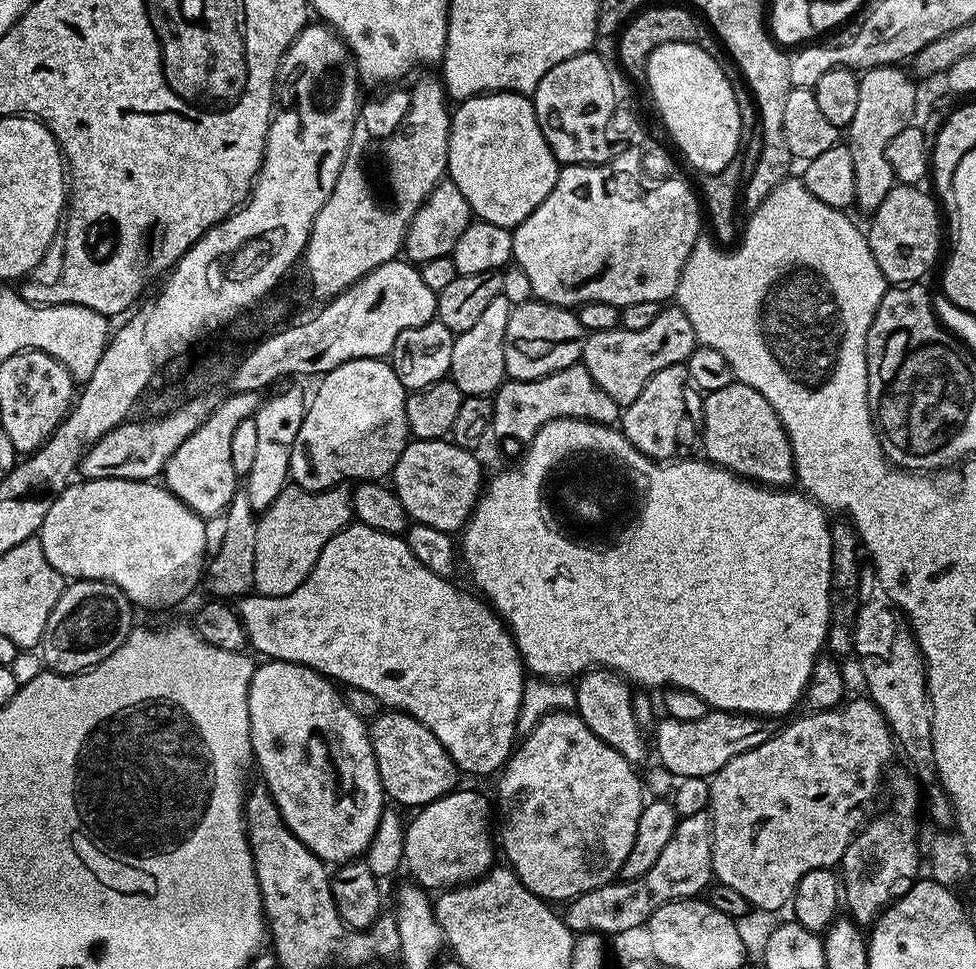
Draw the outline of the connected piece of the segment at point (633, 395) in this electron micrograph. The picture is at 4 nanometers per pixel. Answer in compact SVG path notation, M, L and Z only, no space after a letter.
M678 306L668 307L661 310L658 318L654 318L654 322L643 330L626 330L617 326L585 335L582 362L586 370L590 370L590 378L594 378L594 382L598 382L598 386L602 386L616 404L625 406L634 402L660 370L687 362L698 347L690 318L686 318Z

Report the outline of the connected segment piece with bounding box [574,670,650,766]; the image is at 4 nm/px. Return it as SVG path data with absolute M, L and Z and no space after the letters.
M593 670L583 673L575 681L574 687L576 689L574 709L576 715L582 718L582 722L586 722L586 726L590 726L590 730L594 730L594 734L598 734L598 738L602 738L602 742L606 742L606 746L614 746L614 750L618 750L622 758L629 760L633 766L639 765L639 760L647 752L649 755L650 748L649 745L648 748L644 745L644 740L640 737L642 724L634 714L633 685L616 672Z

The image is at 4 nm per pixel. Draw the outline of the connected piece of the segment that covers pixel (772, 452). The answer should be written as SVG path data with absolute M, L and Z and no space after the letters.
M733 382L730 386L722 386L722 390L707 393L703 397L703 424L703 455L711 463L769 488L784 488L793 483L796 467L792 444L780 415L758 390Z

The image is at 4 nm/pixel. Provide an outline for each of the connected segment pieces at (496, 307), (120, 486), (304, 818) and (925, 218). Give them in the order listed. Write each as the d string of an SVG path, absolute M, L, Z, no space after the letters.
M504 296L494 298L490 306L478 317L475 326L459 333L454 342L454 358L450 378L465 396L492 396L496 389L504 383L504 339L506 338L506 322L510 322L513 305Z
M81 479L69 484L53 500L38 539L42 542L42 550L46 550L46 562L69 581L109 580L137 609L172 608L202 584L209 555L208 528L204 524L207 524L205 517L190 511L174 493L159 483Z
M285 660L260 663L253 667L248 683L248 713L254 764L260 767L263 787L272 795L284 825L319 860L339 866L363 857L386 809L384 787L365 721L350 708L341 689L320 672Z
M896 184L871 213L872 225L866 228L868 245L874 254L874 262L878 262L878 270L882 270L889 285L903 286L923 281L923 276L935 266L940 256L942 212L937 201L931 195L928 197L924 190L911 184Z

